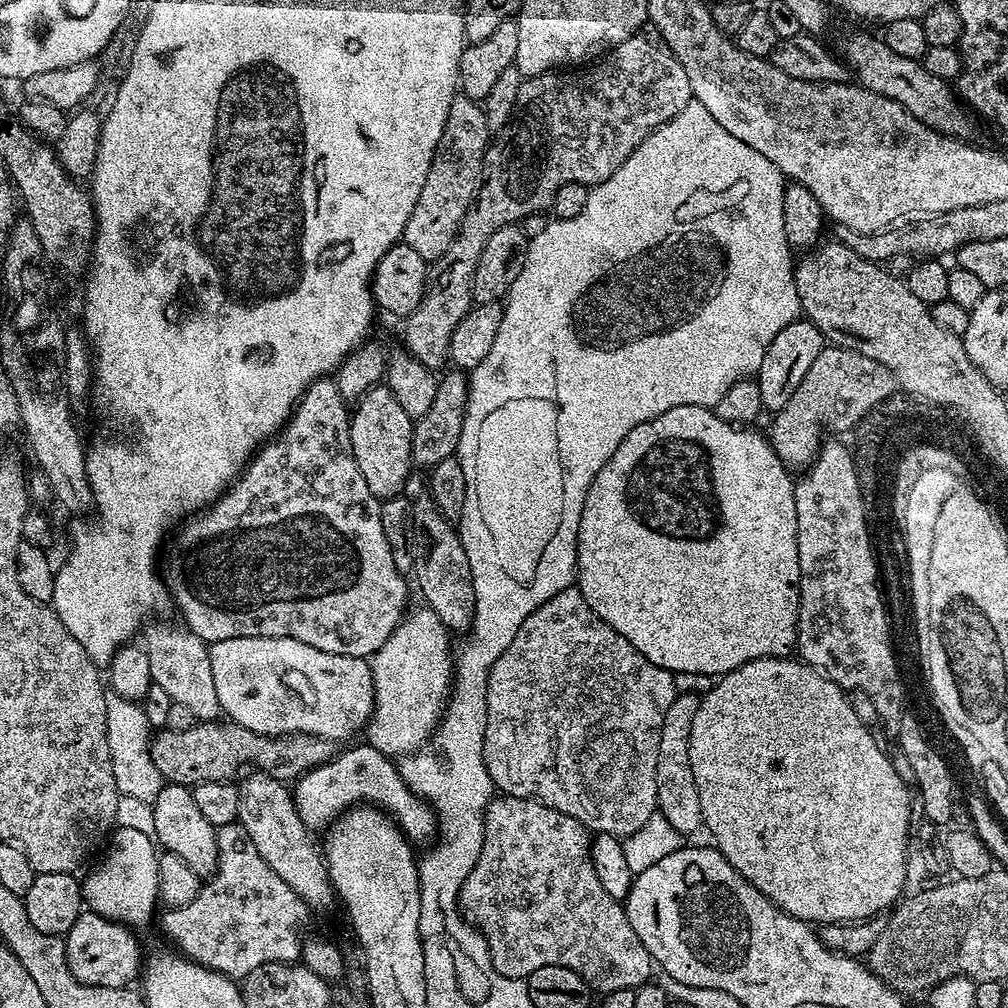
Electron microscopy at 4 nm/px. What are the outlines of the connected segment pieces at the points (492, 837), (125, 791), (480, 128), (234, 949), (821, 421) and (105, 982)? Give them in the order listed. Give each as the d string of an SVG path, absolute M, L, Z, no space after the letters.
M500 794L489 802L488 808L484 811L482 854L478 854L478 862L474 866L474 870L470 870L470 878L466 878L466 882L462 886L459 906L464 919L484 936L490 950L492 965L494 970L498 970L500 976L519 980L527 978L531 972L539 970L542 966L566 966L570 970L574 970L574 974L582 977L596 994L603 994L610 990L637 989L640 985L649 983L653 979L654 961L652 955L646 950L646 946L642 946L638 934L634 934L634 926L630 926L628 915L624 913L623 903L610 898L610 894L606 894L606 890L602 890L602 882L598 882L598 874L594 874L588 829L574 818L541 804L538 800L523 800L517 796Z
M115 694L107 695L106 732L115 785L118 786L121 796L152 804L166 781L150 758L152 729L146 719L144 708L137 701L122 699Z
M457 94L450 102L450 114L446 114L446 126L442 126L442 138L434 150L426 183L422 185L422 194L418 194L418 202L414 202L414 214L410 214L402 237L403 243L422 254L424 260L437 260L450 250L450 242L454 242L462 218L476 198L489 143L483 107L469 96Z
M240 823L216 829L216 841L218 862L214 875L201 887L198 898L194 898L190 906L169 908L163 913L165 934L193 964L201 964L223 976L243 978L258 970L258 966L299 961L302 947L300 931L310 917L308 905L294 894L294 890L290 890L290 886L286 886L286 882L282 882L282 878L278 878L278 874L274 874L274 870L270 870L270 866L266 866L266 862L262 862L262 854L258 854L254 842L250 842L250 834L246 834Z
M824 347L818 358L814 358L810 370L806 370L806 378L798 382L798 390L790 394L790 402L771 417L772 449L785 465L797 464L800 470L807 469L815 461L811 456L819 440L819 427L846 428L879 397L897 395L896 384L898 378L893 372L874 362L874 358L866 358L866 354L856 348Z
M91 910L81 911L79 918L70 926L67 936L63 937L66 966L78 982L86 986L110 986L126 988L132 979L142 972L140 944L136 941L137 933L126 924L102 918Z

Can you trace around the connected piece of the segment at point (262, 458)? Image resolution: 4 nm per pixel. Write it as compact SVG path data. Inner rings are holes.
M335 379L315 380L300 397L299 404L288 417L288 423L245 463L243 472L232 481L228 491L219 500L213 500L203 512L195 513L179 525L176 545L168 561L162 564L162 579L171 603L177 604L184 615L183 623L199 640L211 645L226 638L294 638L314 646L314 650L326 650L326 654L371 658L394 634L406 616L404 607L408 604L408 584L404 580L407 579L405 573L394 566L390 542L386 542L386 534L382 534L381 501L370 494L370 486L366 486L366 478L362 478L362 470L358 470L350 438L351 429L350 410L344 403Z

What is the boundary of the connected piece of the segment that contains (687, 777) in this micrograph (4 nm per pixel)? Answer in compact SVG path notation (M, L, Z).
M688 692L677 695L662 718L662 734L658 738L658 774L656 775L656 807L682 834L701 831L702 802L698 802L698 786L694 782L694 770L690 766L690 726L694 726L694 714L698 714L700 696Z

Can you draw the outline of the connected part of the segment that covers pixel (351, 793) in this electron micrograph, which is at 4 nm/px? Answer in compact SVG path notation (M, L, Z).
M367 742L345 752L343 749L329 764L318 766L301 776L294 784L294 799L302 822L309 830L327 829L337 816L360 805L387 810L393 821L399 824L401 832L412 842L426 839L438 828L436 813L408 789L399 767Z

